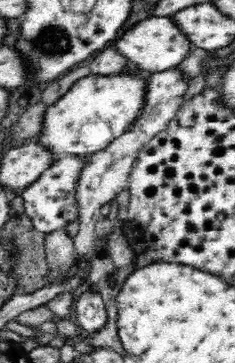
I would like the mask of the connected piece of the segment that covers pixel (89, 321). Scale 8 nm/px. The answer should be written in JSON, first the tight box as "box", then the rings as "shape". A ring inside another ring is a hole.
{"box":[75,292,107,334],"shape":[[[85,292],[75,302],[75,320],[89,334],[103,330],[107,326],[107,309],[98,292]]]}

